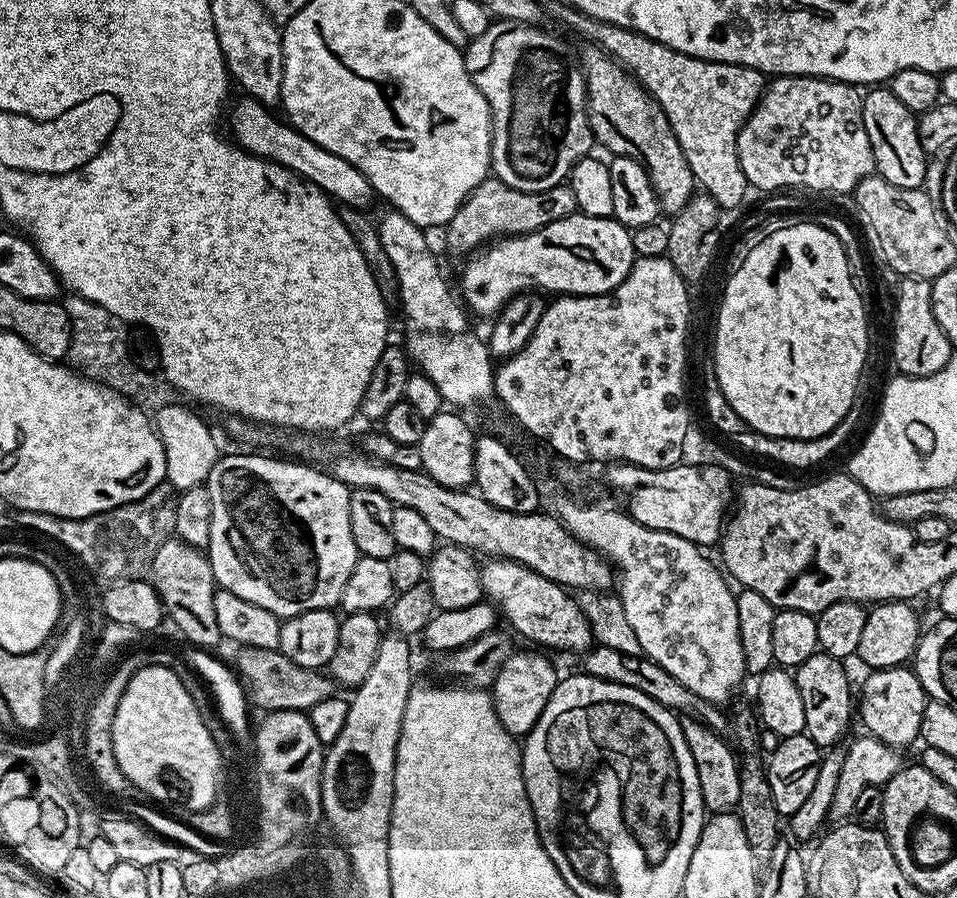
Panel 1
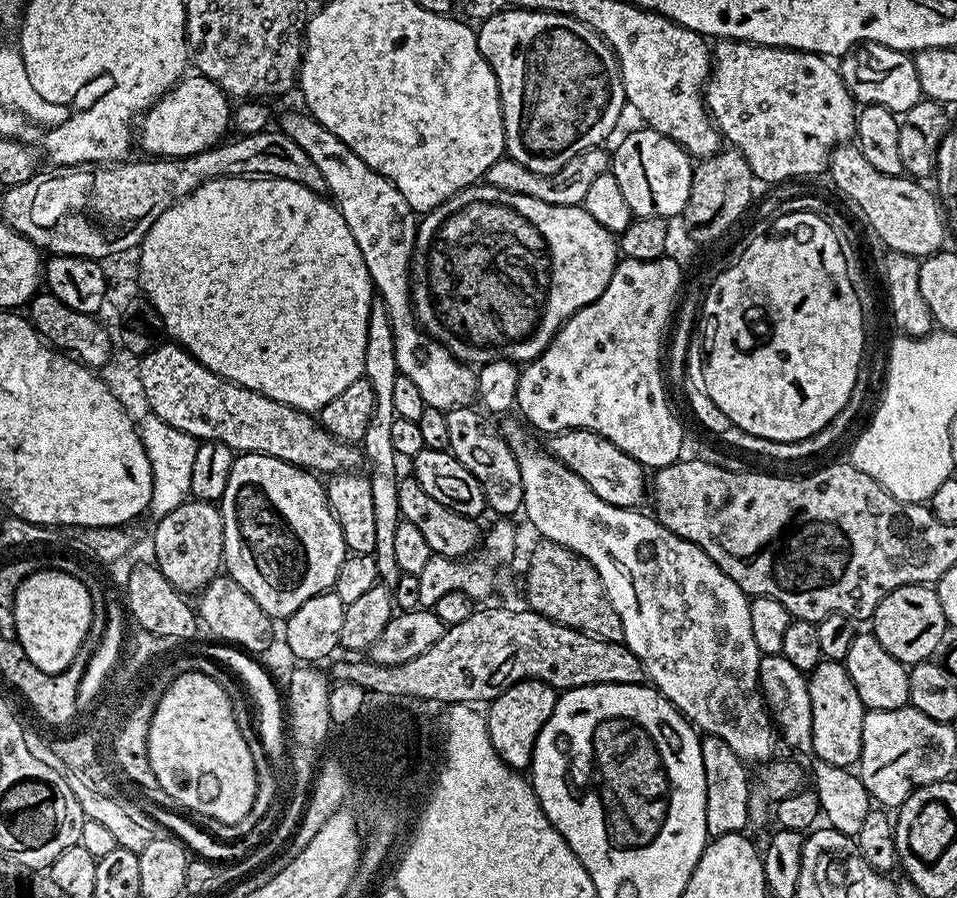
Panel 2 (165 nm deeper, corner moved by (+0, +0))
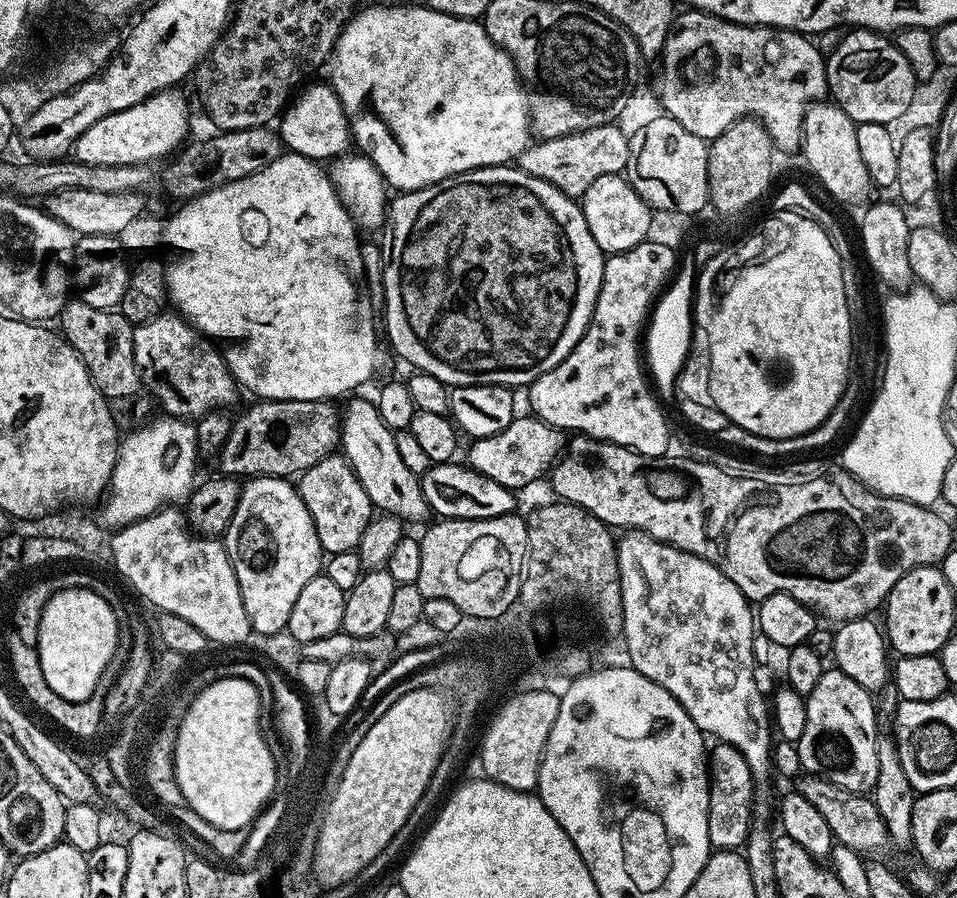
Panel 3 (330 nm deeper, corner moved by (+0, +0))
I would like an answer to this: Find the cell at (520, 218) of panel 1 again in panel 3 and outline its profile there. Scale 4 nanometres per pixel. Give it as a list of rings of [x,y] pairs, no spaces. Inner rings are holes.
[[[613,122],[602,126],[594,126],[590,130],[559,136],[558,138],[550,138],[549,140],[537,139],[535,142],[529,143],[526,150],[522,150],[518,167],[534,178],[542,178],[546,182],[550,182],[550,186],[562,190],[562,194],[573,198],[583,198],[586,190],[590,190],[590,185],[593,182],[598,182],[598,178],[619,176],[627,169],[630,136],[627,131],[624,133],[618,125],[619,123]]]

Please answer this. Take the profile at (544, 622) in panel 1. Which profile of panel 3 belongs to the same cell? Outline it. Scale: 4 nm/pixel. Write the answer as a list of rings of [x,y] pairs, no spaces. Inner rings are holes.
[[[371,399],[351,400],[347,401],[348,409],[345,407],[342,412],[339,447],[358,482],[362,482],[366,494],[370,494],[373,509],[401,522],[426,519],[430,516],[430,509],[424,500],[421,477],[412,473],[398,455],[396,433],[386,426],[386,422],[382,422]]]

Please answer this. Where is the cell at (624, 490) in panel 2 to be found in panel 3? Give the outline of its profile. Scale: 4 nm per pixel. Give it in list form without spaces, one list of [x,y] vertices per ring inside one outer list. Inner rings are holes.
[[[520,414],[500,433],[473,439],[469,444],[467,467],[508,489],[520,490],[534,483],[543,472],[545,475],[560,459],[566,447],[566,436],[561,429],[550,426],[537,416]]]

